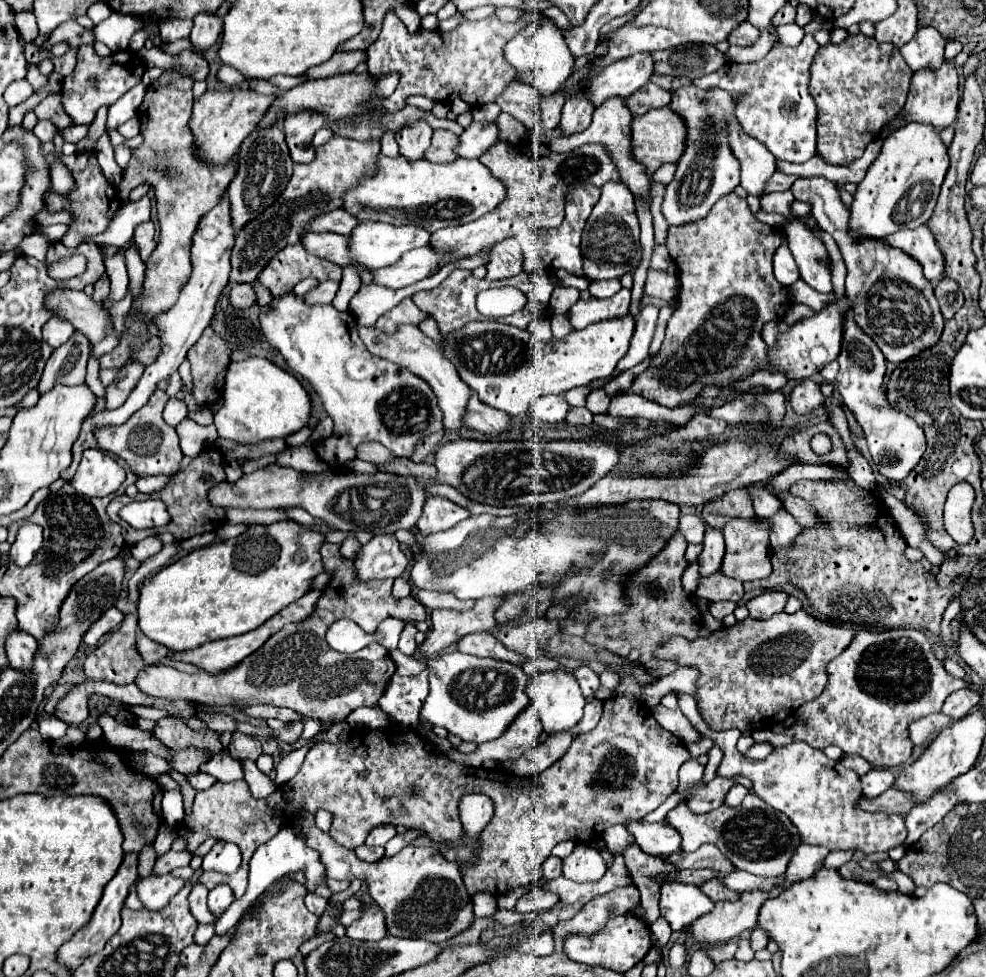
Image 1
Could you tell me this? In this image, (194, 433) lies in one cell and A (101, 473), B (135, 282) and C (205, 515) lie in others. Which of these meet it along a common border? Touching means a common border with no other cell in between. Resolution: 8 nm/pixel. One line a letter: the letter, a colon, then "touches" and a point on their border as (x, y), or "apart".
A: apart
B: apart
C: touches (201, 450)

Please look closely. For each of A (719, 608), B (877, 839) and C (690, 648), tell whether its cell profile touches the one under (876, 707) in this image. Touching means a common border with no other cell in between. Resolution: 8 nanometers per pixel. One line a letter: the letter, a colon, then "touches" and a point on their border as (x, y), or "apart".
A: apart
B: touches (802, 741)
C: touches (827, 673)

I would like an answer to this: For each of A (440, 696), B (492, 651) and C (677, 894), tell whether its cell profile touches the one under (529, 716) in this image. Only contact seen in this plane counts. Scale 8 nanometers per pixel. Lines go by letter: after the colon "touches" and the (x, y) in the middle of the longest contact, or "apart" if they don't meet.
A: touches (504, 730)
B: apart
C: apart

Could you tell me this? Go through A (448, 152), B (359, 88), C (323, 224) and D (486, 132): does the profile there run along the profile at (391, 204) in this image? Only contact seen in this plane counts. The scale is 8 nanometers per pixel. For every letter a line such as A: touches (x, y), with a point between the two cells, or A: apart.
A: touches (440, 163)
B: apart
C: touches (352, 213)
D: touches (467, 157)

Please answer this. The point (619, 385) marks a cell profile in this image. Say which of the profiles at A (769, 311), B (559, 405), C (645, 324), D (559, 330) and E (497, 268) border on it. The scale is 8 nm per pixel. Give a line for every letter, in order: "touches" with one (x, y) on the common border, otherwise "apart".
A: touches (641, 373)
B: apart
C: touches (635, 365)
D: apart
E: apart

